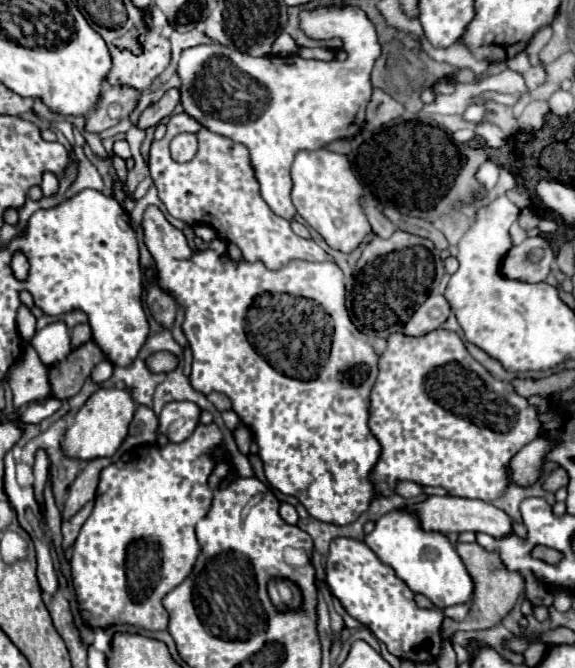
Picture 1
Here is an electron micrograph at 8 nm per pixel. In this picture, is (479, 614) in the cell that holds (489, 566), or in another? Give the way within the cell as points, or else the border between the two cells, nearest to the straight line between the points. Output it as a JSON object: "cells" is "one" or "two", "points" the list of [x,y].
{"cells":"one","points":[[480,614]]}

